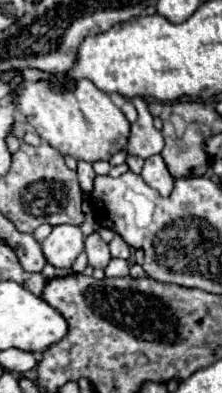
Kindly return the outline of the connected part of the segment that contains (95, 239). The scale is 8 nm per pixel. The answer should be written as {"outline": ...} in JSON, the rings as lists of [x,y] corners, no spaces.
{"outline":[[[98,233],[86,237],[84,243],[86,243],[86,253],[88,253],[88,263],[90,263],[94,269],[96,269],[96,267],[104,269],[104,267],[108,265],[108,261],[112,259],[108,245],[100,239]]]}

